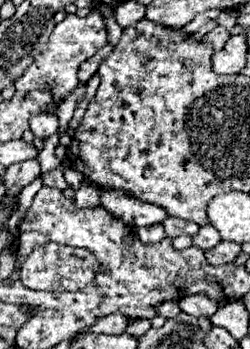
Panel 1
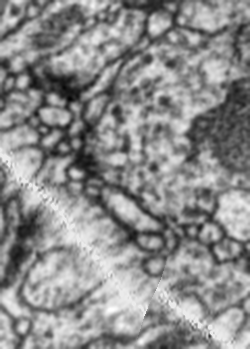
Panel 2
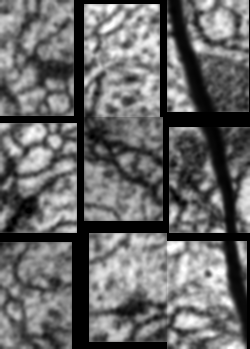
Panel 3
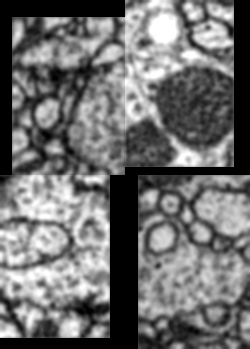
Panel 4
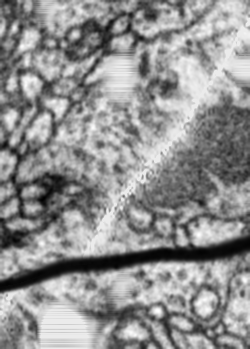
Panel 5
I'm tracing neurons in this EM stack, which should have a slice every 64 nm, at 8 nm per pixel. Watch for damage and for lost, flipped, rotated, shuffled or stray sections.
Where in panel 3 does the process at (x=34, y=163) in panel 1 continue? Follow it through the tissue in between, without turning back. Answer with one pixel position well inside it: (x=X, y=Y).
(x=38, y=159)

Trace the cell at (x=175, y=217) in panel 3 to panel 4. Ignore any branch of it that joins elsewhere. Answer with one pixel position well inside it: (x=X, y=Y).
(x=148, y=202)

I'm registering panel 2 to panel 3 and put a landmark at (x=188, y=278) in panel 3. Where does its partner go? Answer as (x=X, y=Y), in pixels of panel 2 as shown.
(x=179, y=275)

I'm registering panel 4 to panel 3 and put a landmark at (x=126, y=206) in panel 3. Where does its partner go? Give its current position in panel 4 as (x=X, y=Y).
(x=79, y=219)

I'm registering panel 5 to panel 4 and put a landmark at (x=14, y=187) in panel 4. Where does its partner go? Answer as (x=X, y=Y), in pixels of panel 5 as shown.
(x=28, y=243)

